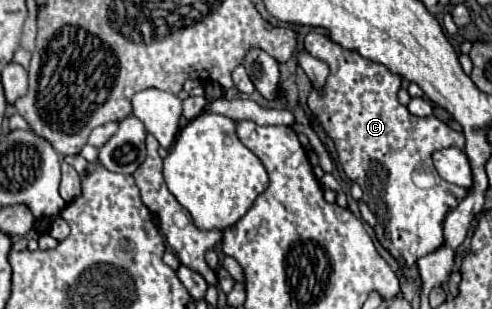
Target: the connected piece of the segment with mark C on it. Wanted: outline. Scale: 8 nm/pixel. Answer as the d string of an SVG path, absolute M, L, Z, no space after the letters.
M316 32L306 34L304 46L314 58L326 62L330 68L330 74L326 78L322 92L318 92L318 90L310 92L308 108L318 118L318 122L322 124L326 134L332 138L346 176L352 182L356 182L364 192L362 200L358 202L360 214L376 230L380 244L400 264L412 266L418 258L440 248L440 244L444 242L442 226L444 226L446 214L450 210L454 210L456 204L460 204L460 200L468 194L468 190L442 180L438 176L436 168L432 166L434 150L450 148L450 146L462 148L464 136L462 136L462 132L456 132L450 126L446 126L444 122L440 122L436 116L418 118L418 116L410 114L408 108L398 102L398 90L400 90L402 78L396 74L390 74L384 64L362 58L354 50L350 52L346 48L340 48L338 44L332 44L332 40L328 40L326 36L316 34Z

